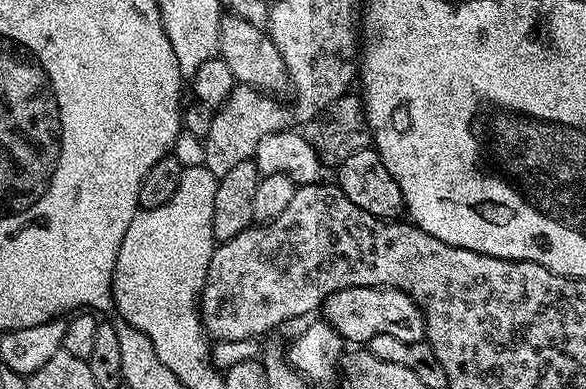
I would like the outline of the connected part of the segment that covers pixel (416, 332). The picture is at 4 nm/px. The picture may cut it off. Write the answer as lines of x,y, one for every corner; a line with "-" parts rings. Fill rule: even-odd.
347,287
328,296
322,304
323,322
328,323
340,335
341,340
352,342
352,345
367,344
369,339
382,333
390,333
390,337
398,337
398,341
418,343
424,339
424,314
411,295
404,291
395,291
393,287

